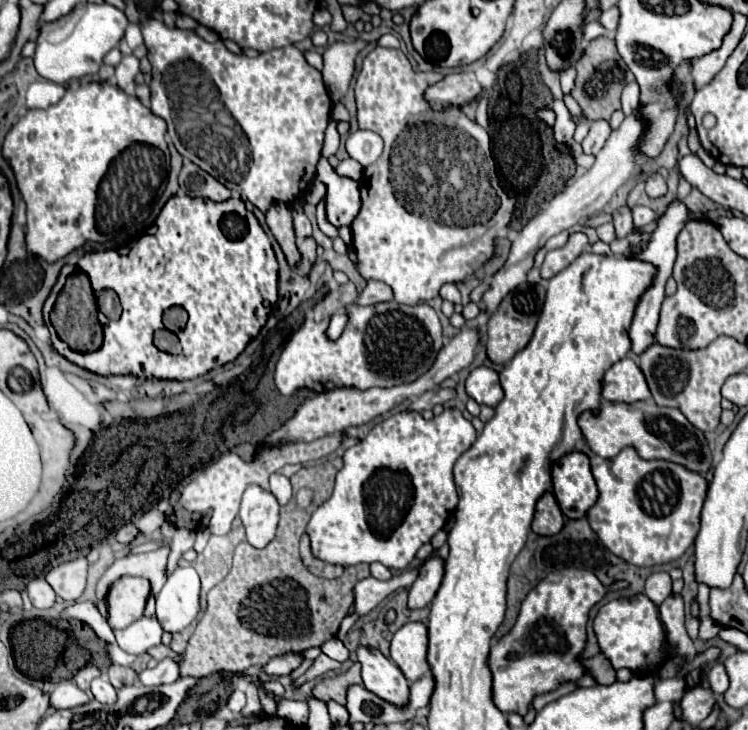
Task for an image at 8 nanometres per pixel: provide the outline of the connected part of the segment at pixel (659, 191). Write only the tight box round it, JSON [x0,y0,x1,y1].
[646,172,666,198]

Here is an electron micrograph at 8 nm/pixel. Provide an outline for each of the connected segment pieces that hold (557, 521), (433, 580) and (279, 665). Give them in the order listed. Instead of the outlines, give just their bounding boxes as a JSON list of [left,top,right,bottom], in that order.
[[532,492,564,536],[408,554,444,608],[264,654,302,676]]

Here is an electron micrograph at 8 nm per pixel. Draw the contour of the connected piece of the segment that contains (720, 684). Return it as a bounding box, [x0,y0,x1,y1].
[708,664,728,694]

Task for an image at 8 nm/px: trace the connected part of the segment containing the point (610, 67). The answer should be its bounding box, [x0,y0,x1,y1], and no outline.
[572,36,624,122]

